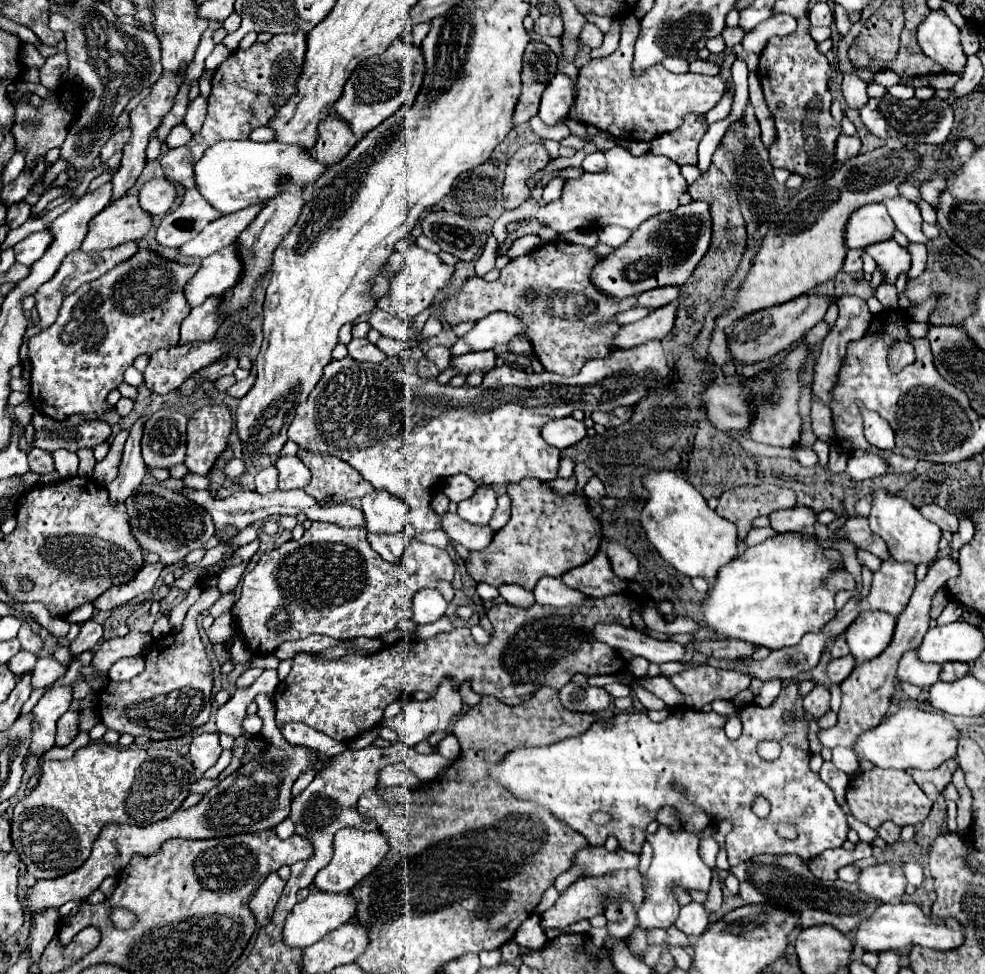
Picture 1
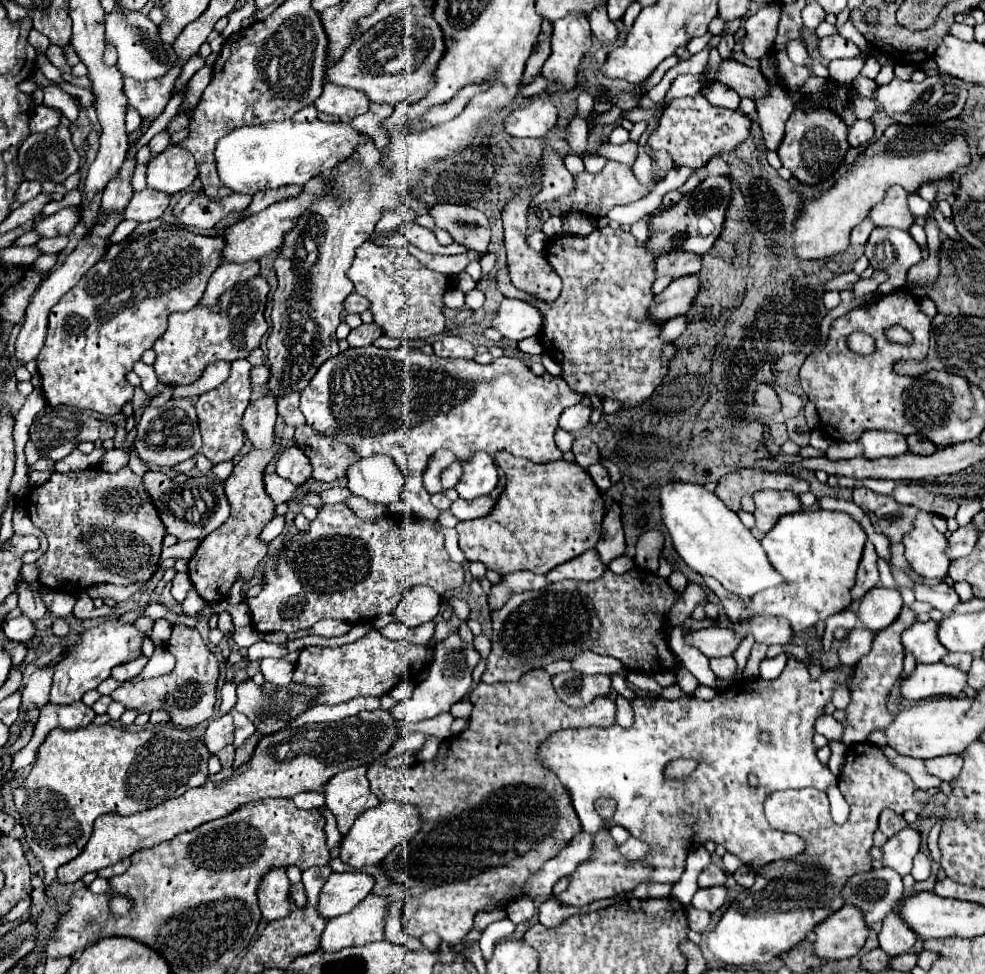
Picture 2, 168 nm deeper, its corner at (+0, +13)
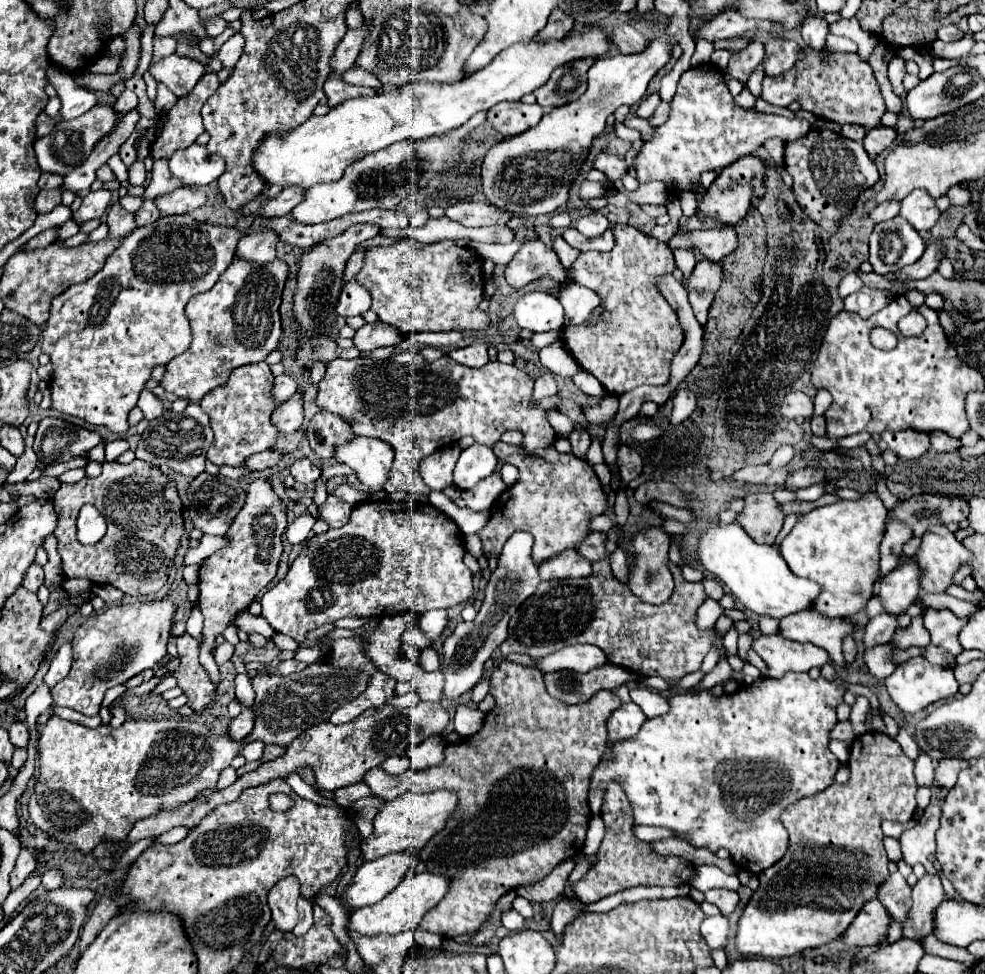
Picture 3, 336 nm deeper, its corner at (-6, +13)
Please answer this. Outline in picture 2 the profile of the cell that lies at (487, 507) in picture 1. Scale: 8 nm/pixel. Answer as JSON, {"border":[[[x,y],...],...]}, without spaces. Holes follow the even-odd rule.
{"border":[[[478,452],[470,462],[464,464],[464,474],[460,484],[456,484],[456,492],[462,500],[474,500],[478,496],[490,494],[498,486],[498,468],[494,460]]]}

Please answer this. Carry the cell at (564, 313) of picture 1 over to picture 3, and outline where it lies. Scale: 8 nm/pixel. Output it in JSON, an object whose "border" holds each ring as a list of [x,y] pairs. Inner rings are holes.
{"border":[[[616,224],[616,246],[612,252],[582,252],[578,256],[578,260],[574,262],[574,266],[572,266],[574,282],[578,282],[602,296],[604,314],[598,320],[598,324],[592,328],[586,324],[580,324],[574,328],[564,328],[562,340],[568,346],[570,354],[580,362],[582,370],[596,376],[610,394],[620,396],[640,384],[662,386],[668,382],[670,362],[684,342],[684,330],[680,328],[676,312],[670,308],[670,304],[664,300],[664,296],[656,290],[656,286],[654,286],[654,282],[650,282],[650,278],[658,276],[660,272],[670,274],[674,268],[676,268],[674,256],[666,244],[656,242],[654,238],[638,232],[634,226],[628,226],[628,224]]]}

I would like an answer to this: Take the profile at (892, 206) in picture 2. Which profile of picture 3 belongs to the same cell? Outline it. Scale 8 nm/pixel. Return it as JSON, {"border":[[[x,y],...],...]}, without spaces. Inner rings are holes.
{"border":[[[912,190],[904,200],[900,214],[920,232],[930,230],[936,220],[940,218],[940,210],[936,208],[936,202],[926,194],[926,190]]]}

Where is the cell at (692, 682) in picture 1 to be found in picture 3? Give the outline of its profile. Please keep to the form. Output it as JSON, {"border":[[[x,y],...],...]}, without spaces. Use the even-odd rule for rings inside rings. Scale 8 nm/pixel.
{"border":[[[730,628],[726,632],[726,636],[724,636],[724,646],[728,648],[728,656],[734,656],[736,654],[736,650],[738,650],[736,642],[738,642],[738,630],[736,628]]]}

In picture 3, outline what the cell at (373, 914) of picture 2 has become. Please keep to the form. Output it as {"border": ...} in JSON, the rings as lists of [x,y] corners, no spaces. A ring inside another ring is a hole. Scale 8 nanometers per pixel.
{"border":[[[428,870],[424,872],[412,872],[408,874],[386,898],[382,898],[380,902],[360,908],[350,916],[350,928],[356,930],[358,934],[398,934],[404,930],[414,930],[418,928],[422,916],[432,910],[444,896],[448,890],[448,878],[440,876],[440,874],[428,874]]]}

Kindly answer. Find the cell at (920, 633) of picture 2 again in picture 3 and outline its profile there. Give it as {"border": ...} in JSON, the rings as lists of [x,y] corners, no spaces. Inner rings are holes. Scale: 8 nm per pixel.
{"border":[[[930,610],[924,612],[924,626],[932,636],[932,644],[946,648],[950,654],[960,654],[962,646],[958,642],[958,630],[968,622],[966,618],[956,618],[952,610]]]}

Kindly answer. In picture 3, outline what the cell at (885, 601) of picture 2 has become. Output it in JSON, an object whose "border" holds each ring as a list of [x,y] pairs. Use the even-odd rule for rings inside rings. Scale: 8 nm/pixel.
{"border":[[[910,560],[896,566],[890,574],[880,580],[880,600],[888,614],[902,614],[910,604],[916,602],[920,590],[918,562]]]}

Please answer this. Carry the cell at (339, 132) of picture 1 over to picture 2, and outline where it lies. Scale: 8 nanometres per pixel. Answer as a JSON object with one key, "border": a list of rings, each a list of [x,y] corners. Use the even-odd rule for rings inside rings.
{"border":[[[332,82],[324,84],[324,92],[314,102],[318,112],[338,116],[342,120],[354,120],[356,116],[368,112],[368,98],[364,92],[348,90]]]}

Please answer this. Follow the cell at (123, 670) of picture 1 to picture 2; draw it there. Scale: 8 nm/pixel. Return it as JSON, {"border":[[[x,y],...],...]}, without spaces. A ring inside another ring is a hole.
{"border":[[[140,654],[140,658],[132,658],[132,662],[124,662],[124,664],[116,666],[116,670],[112,670],[112,678],[118,682],[130,680],[142,672],[146,662],[148,662],[148,658],[144,654]]]}

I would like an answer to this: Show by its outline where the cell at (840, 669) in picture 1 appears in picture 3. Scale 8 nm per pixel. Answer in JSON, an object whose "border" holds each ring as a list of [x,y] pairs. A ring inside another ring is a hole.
{"border":[[[886,612],[878,614],[866,626],[866,632],[864,632],[866,648],[878,646],[878,644],[888,644],[892,640],[892,634],[896,632],[896,628],[898,628],[896,618],[890,618],[890,614],[886,614]]]}

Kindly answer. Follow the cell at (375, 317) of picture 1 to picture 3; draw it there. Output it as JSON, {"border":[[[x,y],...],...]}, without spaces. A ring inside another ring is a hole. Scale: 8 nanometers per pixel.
{"border":[[[356,280],[346,282],[346,286],[342,288],[342,294],[338,298],[340,302],[336,304],[336,314],[338,316],[356,316],[356,314],[364,314],[370,308],[370,294],[364,286],[360,286]]]}

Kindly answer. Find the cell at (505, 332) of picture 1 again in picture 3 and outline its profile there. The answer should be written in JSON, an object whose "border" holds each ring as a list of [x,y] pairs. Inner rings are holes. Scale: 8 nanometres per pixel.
{"border":[[[530,292],[516,302],[514,318],[520,328],[528,328],[532,332],[548,332],[562,328],[564,310],[556,296],[546,292]]]}

